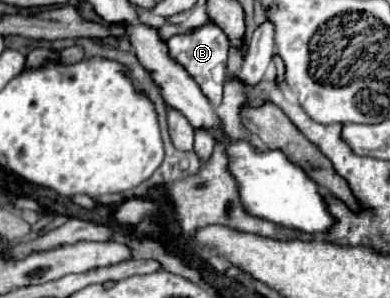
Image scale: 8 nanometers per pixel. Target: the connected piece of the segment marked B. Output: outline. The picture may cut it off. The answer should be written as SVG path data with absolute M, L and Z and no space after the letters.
M208 21L200 27L196 27L188 35L170 37L168 49L170 49L170 55L178 63L182 63L186 67L186 71L194 77L194 81L200 85L200 89L208 97L208 101L214 107L218 107L222 101L222 87L226 81L226 59L228 59L228 51L230 51L230 43L228 43L228 37L224 35L224 31L220 31L220 27L216 27L216 23Z

